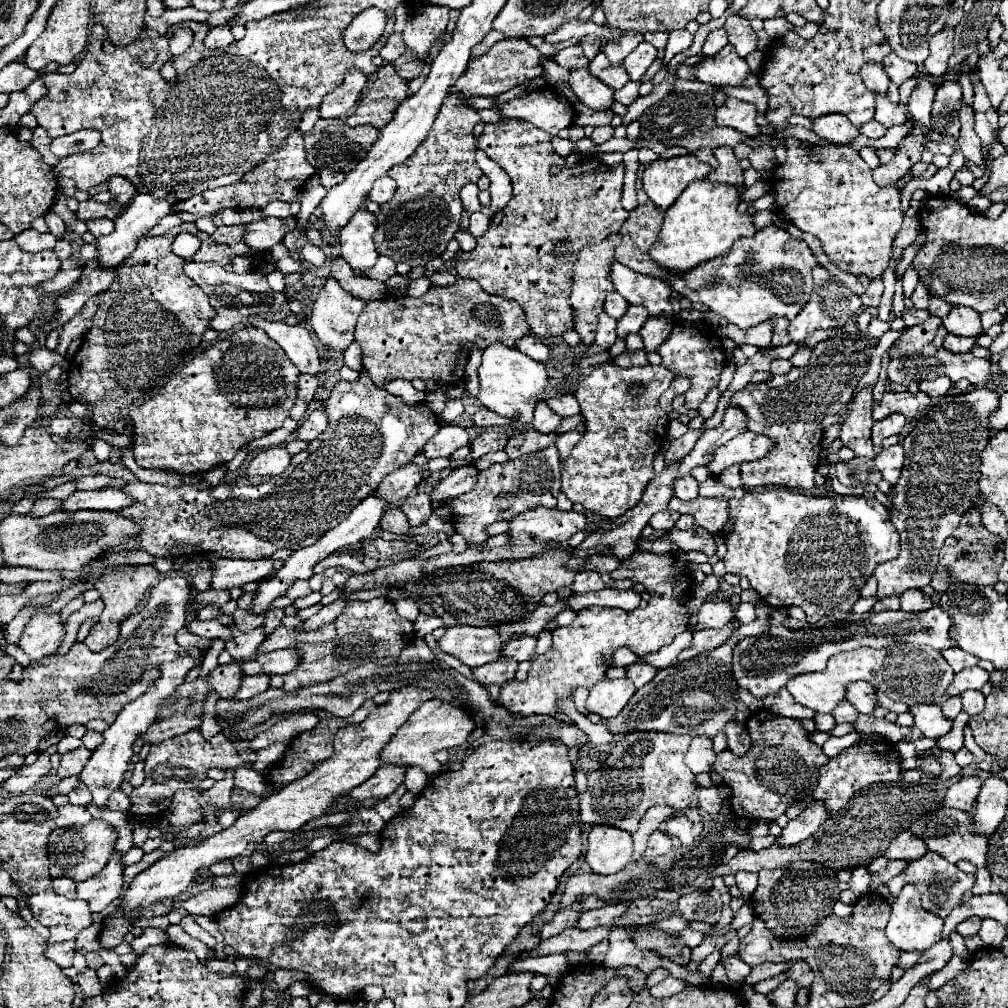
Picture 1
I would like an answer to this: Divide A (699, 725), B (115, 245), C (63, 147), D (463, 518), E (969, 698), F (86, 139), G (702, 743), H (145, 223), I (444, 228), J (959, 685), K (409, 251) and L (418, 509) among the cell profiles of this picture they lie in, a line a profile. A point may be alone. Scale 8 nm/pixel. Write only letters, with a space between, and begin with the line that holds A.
A
B H
C F
D
E
G
I K
J
L

